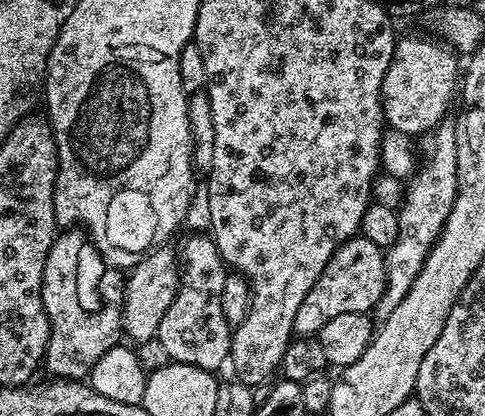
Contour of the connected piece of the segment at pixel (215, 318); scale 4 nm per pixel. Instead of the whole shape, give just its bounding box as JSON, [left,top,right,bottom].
[156,232,231,371]

